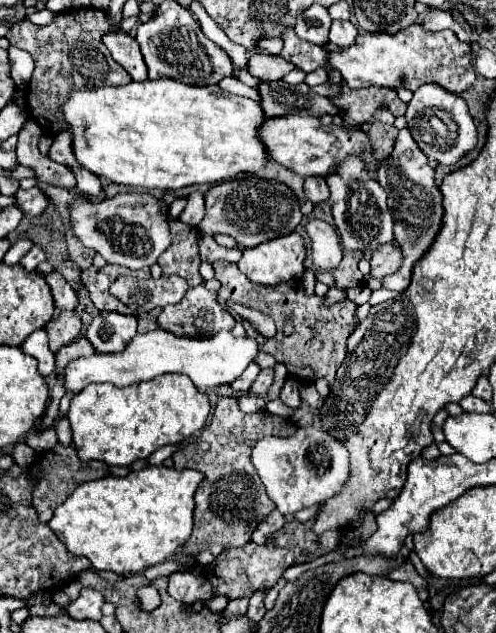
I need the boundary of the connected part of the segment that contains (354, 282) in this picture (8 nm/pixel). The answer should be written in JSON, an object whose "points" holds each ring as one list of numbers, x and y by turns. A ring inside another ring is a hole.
{"points":[[344,251,342,263,332,269,334,277,336,277,336,287,338,289,350,289,350,287,358,287,360,277,364,281,363,274,358,269,358,261,363,258,363,253,360,251,349,252]]}

